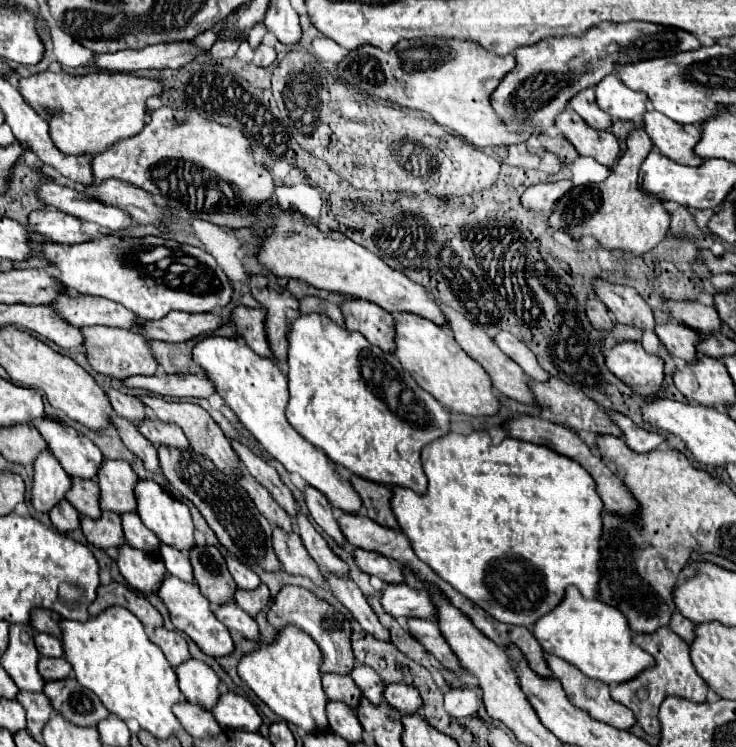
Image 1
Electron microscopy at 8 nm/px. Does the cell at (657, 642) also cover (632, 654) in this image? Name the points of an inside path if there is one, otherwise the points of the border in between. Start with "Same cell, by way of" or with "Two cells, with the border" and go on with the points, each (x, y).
Two cells, with the border (610, 686), (635, 679), (636, 675), (640, 674), (640, 671), (647, 670), (648, 667), (653, 665), (652, 655), (640, 649), (632, 641), (633, 634)

